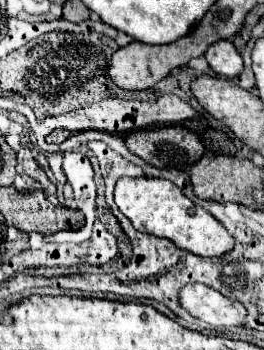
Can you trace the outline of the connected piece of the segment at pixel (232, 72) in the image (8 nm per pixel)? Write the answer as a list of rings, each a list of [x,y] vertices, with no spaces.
[[[217,40],[215,44],[211,44],[205,52],[205,58],[209,66],[225,78],[233,78],[243,70],[243,58],[235,50],[231,40]]]

